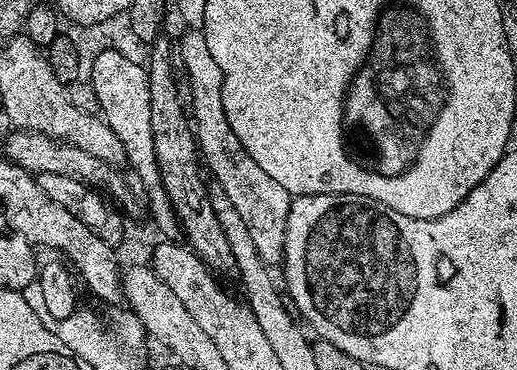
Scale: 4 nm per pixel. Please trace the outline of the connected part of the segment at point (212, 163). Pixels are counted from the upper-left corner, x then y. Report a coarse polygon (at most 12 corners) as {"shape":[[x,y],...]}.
{"shape":[[197,29],[176,52],[201,165],[266,264],[282,256],[291,195],[236,140],[222,73]]}

